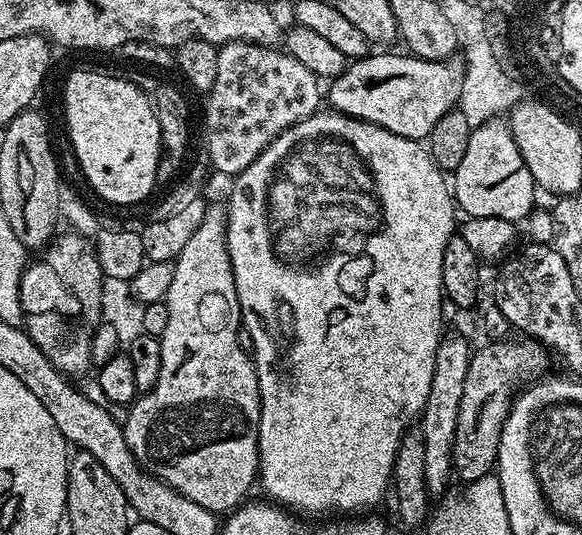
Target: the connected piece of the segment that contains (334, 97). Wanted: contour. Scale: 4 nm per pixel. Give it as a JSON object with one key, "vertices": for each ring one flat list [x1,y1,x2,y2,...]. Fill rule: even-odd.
{"vertices":[[369,53,362,59,351,60,344,72,327,84,327,106,343,115,390,129,390,133,398,133,398,137,427,140,430,129,457,106,464,64,456,57,425,63,404,55]]}

